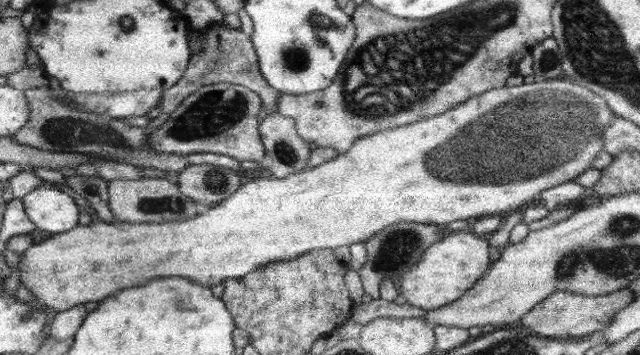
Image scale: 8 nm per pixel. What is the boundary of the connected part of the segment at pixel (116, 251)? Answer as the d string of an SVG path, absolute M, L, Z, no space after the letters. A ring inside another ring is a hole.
M535 75L524 77L524 83L520 86L489 89L487 92L468 98L463 104L447 110L445 114L439 114L435 118L427 118L423 122L415 122L409 126L393 128L358 138L345 153L337 154L335 159L329 160L317 167L307 168L304 171L291 174L288 178L255 178L247 184L243 184L235 193L231 194L225 201L201 210L197 216L179 222L163 223L128 223L115 220L113 223L93 220L88 225L78 224L75 228L64 233L52 235L40 243L33 243L29 250L21 253L21 270L16 275L20 283L31 290L37 298L37 302L47 308L50 313L56 313L65 309L69 310L76 304L86 302L102 301L104 298L122 291L123 288L140 287L147 284L151 279L157 277L168 277L169 275L181 275L183 278L191 279L210 289L228 278L239 278L253 272L253 268L259 268L267 262L291 261L311 250L335 249L340 246L349 246L356 242L365 242L380 230L390 224L398 222L420 222L421 224L449 224L453 220L472 220L483 216L499 214L501 212L515 211L522 204L531 205L531 200L543 194L549 188L574 181L585 170L591 168L595 158L603 149L603 130L611 124L611 119L617 118L608 107L604 98L593 91L570 81L569 78L548 78L540 80Z

